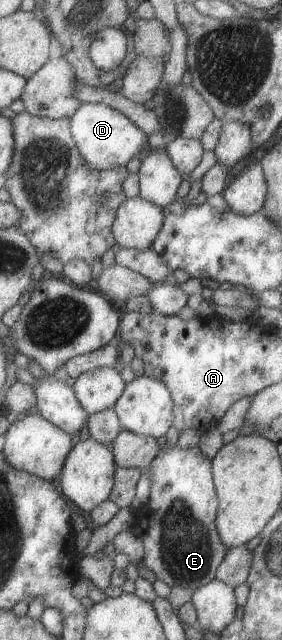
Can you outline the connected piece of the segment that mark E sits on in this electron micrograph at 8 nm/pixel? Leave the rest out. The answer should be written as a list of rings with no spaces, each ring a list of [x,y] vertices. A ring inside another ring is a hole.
[[[175,445],[165,450],[149,467],[151,492],[149,501],[141,503],[134,515],[133,534],[146,545],[143,565],[171,588],[183,586],[192,591],[215,579],[229,547],[220,540],[216,528],[217,490],[214,488],[213,461],[197,445],[183,449]]]

